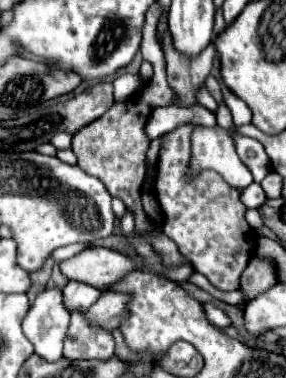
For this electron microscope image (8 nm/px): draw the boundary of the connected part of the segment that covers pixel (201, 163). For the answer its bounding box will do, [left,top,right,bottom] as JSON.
[191,127,253,190]

